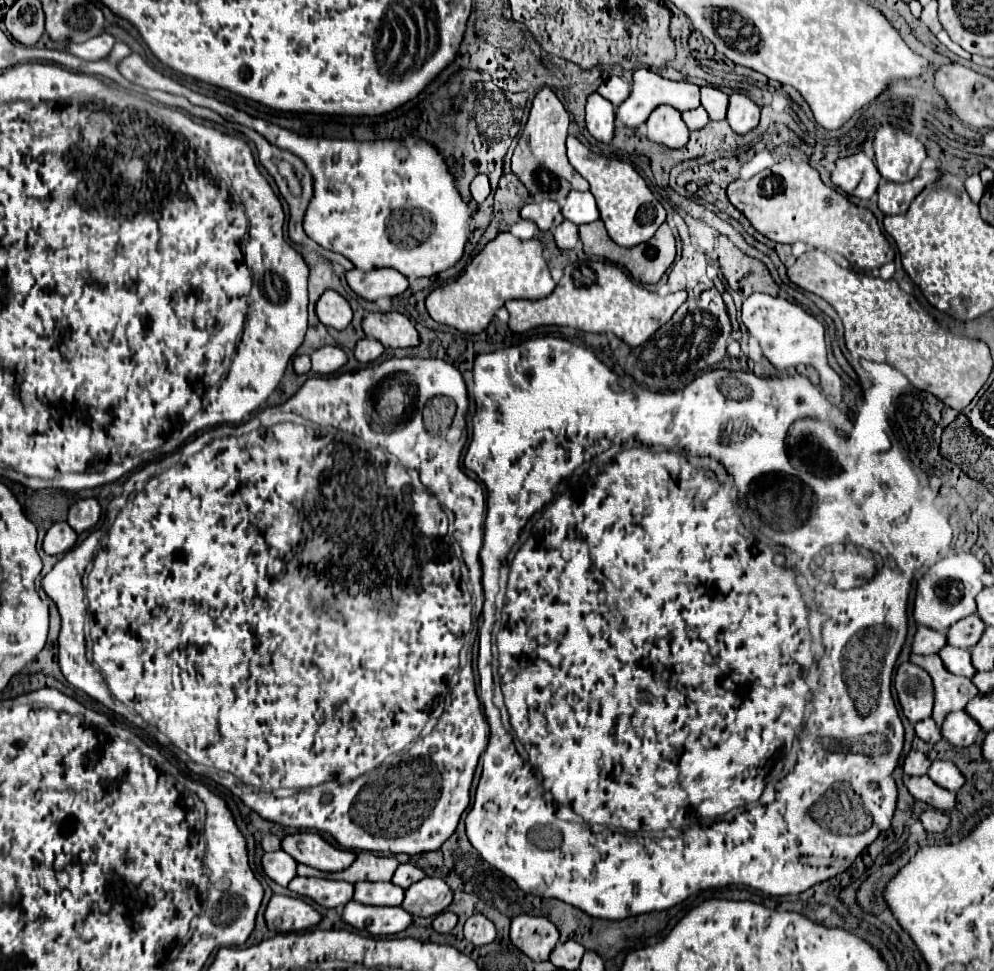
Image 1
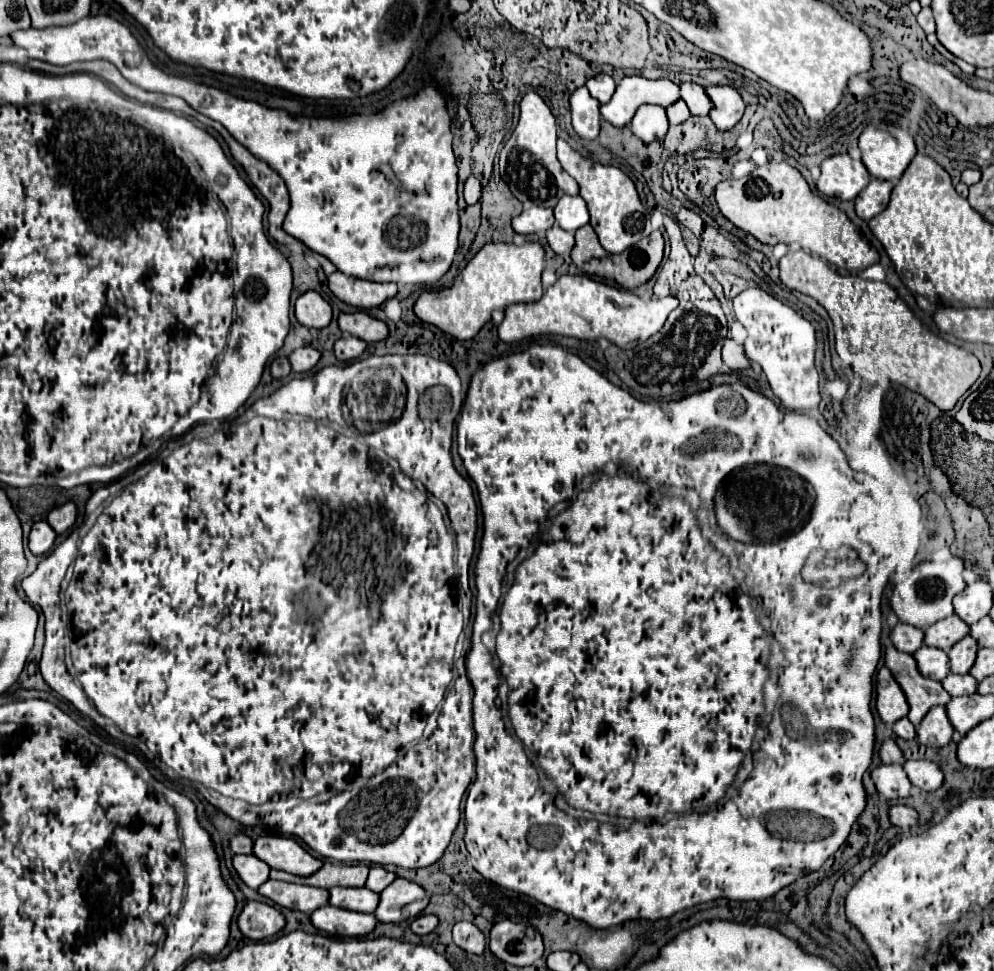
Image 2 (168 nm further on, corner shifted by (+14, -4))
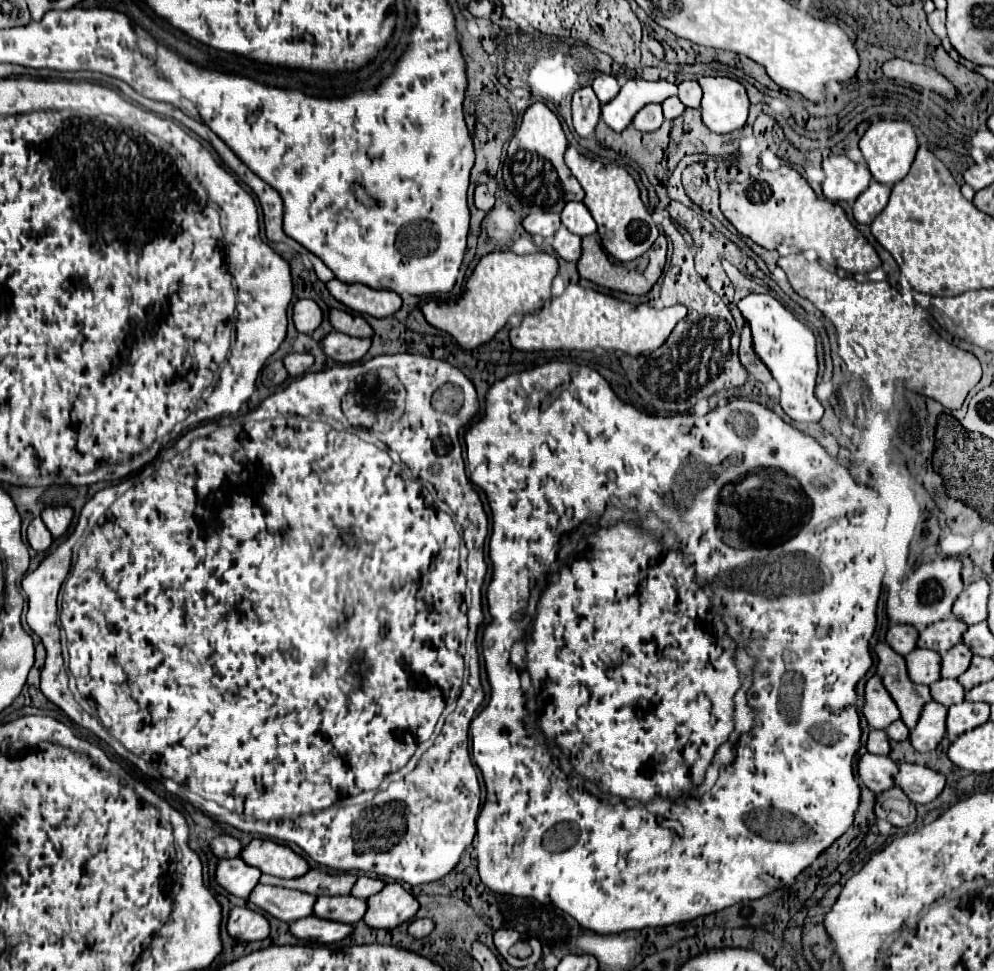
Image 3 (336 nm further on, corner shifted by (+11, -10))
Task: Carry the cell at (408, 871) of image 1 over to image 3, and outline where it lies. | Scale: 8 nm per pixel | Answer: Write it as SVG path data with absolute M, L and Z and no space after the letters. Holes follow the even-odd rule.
M359 875L351 895L353 897L361 897L361 899L369 899L371 895L379 893L381 889L385 887L385 883L381 879L373 879L373 877L367 877L367 875Z

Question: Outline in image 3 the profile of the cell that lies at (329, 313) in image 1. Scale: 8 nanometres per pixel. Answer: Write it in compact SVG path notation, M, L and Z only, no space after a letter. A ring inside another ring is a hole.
M301 299L293 307L293 321L299 333L313 333L321 325L323 313L313 299Z

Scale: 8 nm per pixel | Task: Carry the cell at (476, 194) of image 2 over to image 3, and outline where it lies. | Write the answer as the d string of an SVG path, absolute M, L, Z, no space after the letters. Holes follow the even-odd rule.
M477 185L475 193L473 193L473 203L475 203L477 209L489 211L493 207L493 203L495 203L495 197L489 193L489 189L485 185Z

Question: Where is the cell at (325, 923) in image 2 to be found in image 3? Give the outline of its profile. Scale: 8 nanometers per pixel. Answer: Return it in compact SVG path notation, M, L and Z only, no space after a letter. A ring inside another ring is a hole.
M309 915L309 917L303 917L295 923L291 923L291 933L303 941L331 945L331 943L339 943L345 937L349 937L353 933L353 925Z

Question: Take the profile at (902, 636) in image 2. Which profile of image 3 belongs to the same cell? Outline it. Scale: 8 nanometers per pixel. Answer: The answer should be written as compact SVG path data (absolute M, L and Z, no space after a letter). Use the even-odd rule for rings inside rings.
M893 625L887 631L889 647L903 657L917 647L917 639L919 639L919 633L911 625Z

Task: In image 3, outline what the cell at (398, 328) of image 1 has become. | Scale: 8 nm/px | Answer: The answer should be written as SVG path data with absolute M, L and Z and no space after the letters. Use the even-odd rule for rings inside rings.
M333 309L329 319L331 319L333 329L339 331L339 333L345 333L349 337L359 337L359 339L363 339L363 337L373 339L373 329L371 329L371 325L361 315Z

